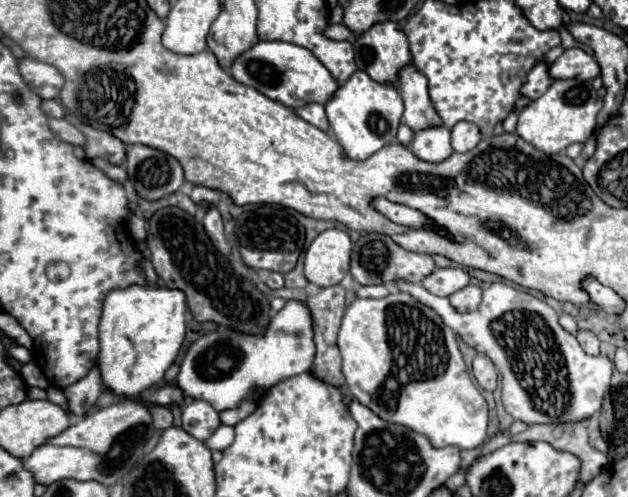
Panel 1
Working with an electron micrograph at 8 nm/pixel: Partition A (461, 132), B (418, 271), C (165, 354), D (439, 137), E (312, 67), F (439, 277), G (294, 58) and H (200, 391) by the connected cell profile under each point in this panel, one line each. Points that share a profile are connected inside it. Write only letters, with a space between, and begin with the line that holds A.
A
B
C
D
E G
F
H

